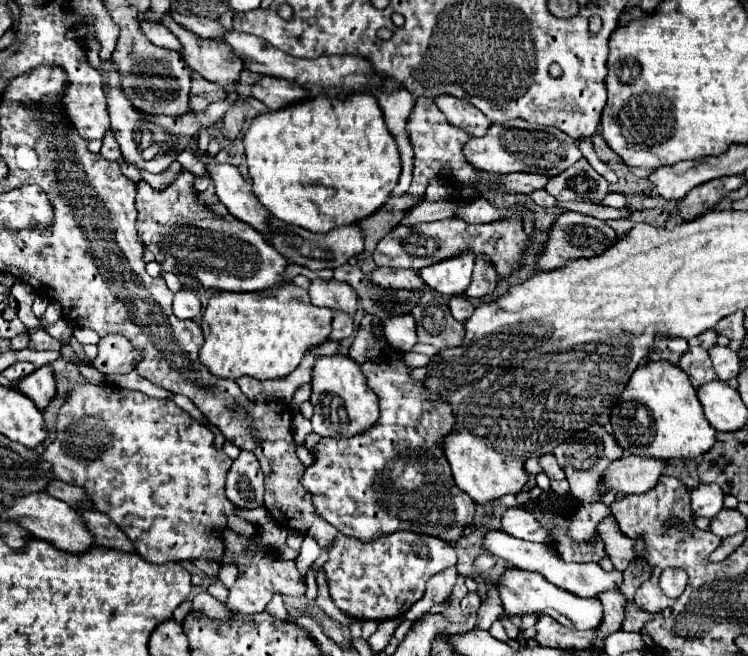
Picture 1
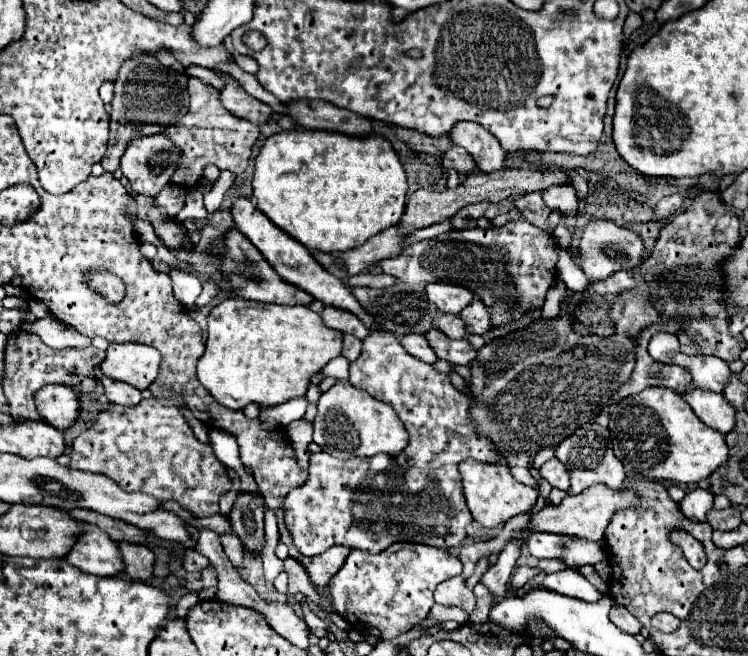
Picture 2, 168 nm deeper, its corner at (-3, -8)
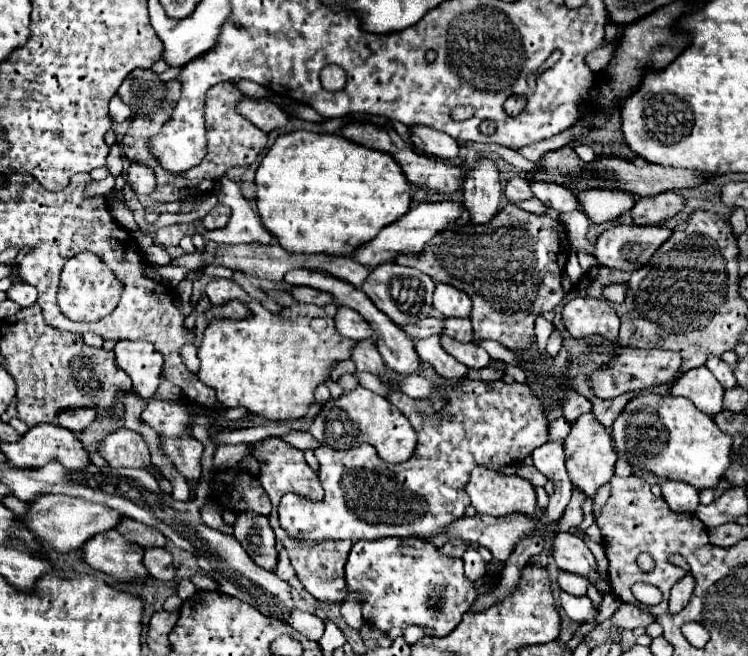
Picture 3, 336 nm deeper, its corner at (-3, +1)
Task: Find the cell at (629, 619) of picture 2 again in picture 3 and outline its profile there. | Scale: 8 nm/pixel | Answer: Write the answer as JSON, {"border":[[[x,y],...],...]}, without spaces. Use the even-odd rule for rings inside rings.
{"border":[[[623,604],[623,606],[613,614],[611,622],[617,624],[619,628],[629,628],[629,630],[633,630],[633,628],[637,628],[637,626],[645,626],[645,628],[647,628],[649,624],[655,622],[655,616],[653,616],[651,612],[647,612],[647,610],[637,608],[635,604]]]}

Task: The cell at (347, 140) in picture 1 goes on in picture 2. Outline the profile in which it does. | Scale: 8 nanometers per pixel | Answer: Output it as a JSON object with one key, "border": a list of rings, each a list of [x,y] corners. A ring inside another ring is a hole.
{"border":[[[283,131],[267,137],[265,145],[259,149],[259,155],[255,157],[255,175],[253,175],[253,195],[257,197],[257,209],[265,211],[267,217],[285,233],[289,233],[293,239],[297,239],[301,245],[307,245],[309,249],[319,249],[319,251],[347,251],[353,247],[363,245],[369,237],[377,235],[379,231],[399,223],[403,211],[405,211],[405,201],[407,201],[407,179],[405,179],[405,169],[401,165],[401,159],[393,145],[385,137],[377,135],[365,135],[363,139],[359,137],[349,137],[349,135],[339,135],[337,131],[303,131],[303,133],[293,133],[293,131]]]}

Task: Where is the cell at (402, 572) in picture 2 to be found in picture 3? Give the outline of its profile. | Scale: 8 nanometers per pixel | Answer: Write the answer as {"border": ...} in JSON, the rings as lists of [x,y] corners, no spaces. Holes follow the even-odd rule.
{"border":[[[421,538],[355,542],[345,566],[345,580],[349,592],[359,592],[365,598],[365,622],[383,632],[393,626],[421,626],[429,628],[429,636],[447,636],[479,596],[473,582],[467,582],[463,574],[463,560],[439,554],[437,546]]]}

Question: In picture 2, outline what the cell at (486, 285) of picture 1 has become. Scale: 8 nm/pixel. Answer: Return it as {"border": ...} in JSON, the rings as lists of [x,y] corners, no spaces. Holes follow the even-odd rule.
{"border":[[[473,297],[473,303],[469,303],[461,311],[461,315],[463,315],[463,321],[467,323],[467,331],[483,335],[489,329],[489,311],[487,311],[487,305],[481,303],[479,297]]]}

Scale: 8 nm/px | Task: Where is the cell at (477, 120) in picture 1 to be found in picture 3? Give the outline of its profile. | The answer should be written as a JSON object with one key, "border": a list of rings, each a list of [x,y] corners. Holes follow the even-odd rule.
{"border":[[[493,160],[477,162],[463,182],[463,200],[471,224],[489,224],[501,206],[499,170]]]}

